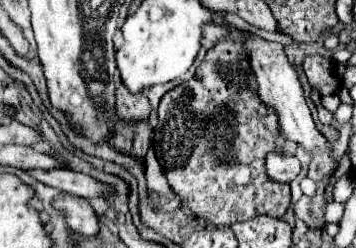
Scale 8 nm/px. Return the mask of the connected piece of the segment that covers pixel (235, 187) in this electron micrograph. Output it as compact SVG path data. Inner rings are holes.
M227 39L219 41L203 59L201 67L187 81L163 95L159 103L159 123L153 131L157 161L171 185L171 189L183 199L183 205L193 211L195 217L207 215L209 223L215 227L233 225L237 221L253 219L259 213L271 217L283 217L291 205L289 183L271 181L265 171L267 153L283 153L287 157L295 155L297 145L285 141L277 129L277 117L271 107L263 105L257 97L257 83L251 75L247 55L241 45ZM237 169L249 173L247 179L237 177Z

